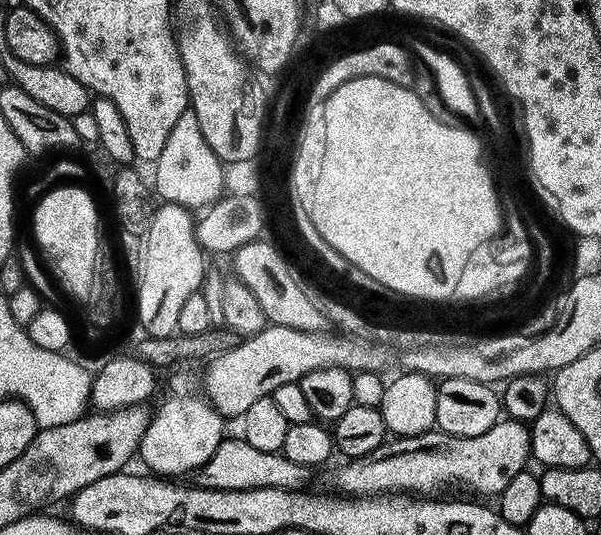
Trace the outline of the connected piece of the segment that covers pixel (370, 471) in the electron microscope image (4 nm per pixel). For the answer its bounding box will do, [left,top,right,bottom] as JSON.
[334,417,531,497]

